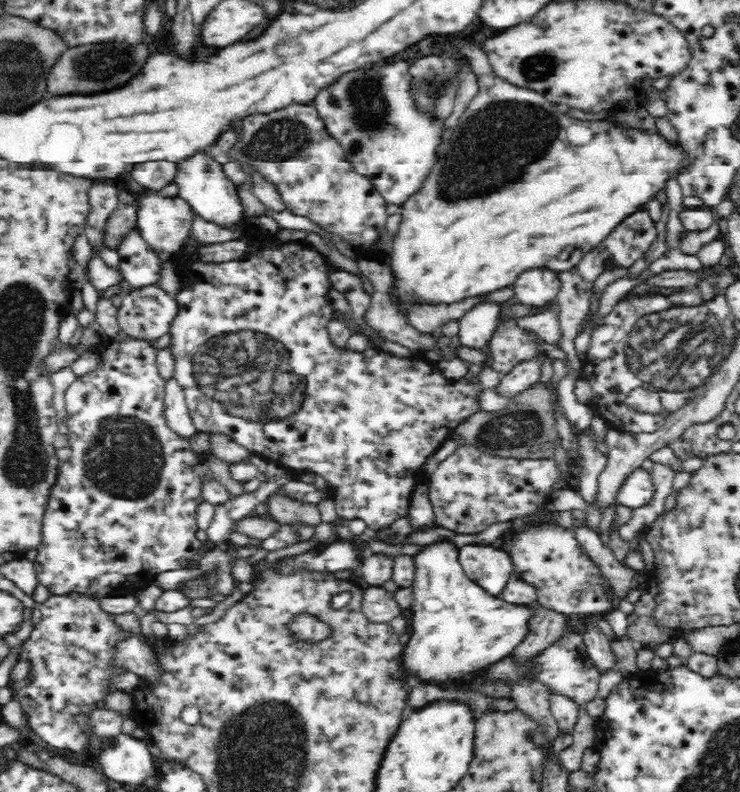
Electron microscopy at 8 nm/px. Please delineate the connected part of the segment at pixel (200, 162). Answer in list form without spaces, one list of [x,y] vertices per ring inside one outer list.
[[[201,151],[176,163],[173,185],[178,187],[179,195],[189,204],[190,209],[205,220],[215,221],[224,226],[236,226],[245,222],[244,207],[238,197],[237,187],[230,181],[222,164],[214,160],[211,151]]]

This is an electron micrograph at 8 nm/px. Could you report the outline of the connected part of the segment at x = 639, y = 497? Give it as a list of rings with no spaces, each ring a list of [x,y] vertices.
[[[639,467],[620,486],[618,503],[637,509],[650,504],[655,494],[656,487],[651,474],[648,470]]]

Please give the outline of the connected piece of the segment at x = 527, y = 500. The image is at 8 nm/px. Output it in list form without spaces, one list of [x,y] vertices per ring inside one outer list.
[[[457,444],[454,452],[433,470],[428,485],[428,498],[434,522],[460,534],[478,534],[496,522],[524,518],[546,506],[554,484],[561,478],[552,456],[536,459],[501,457],[486,452],[481,446]]]

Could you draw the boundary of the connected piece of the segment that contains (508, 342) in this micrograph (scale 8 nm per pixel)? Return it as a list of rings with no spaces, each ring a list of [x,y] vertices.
[[[504,315],[484,347],[484,351],[488,355],[488,365],[501,374],[510,372],[520,362],[541,358],[540,344],[543,341],[534,329],[520,328],[516,318]]]

